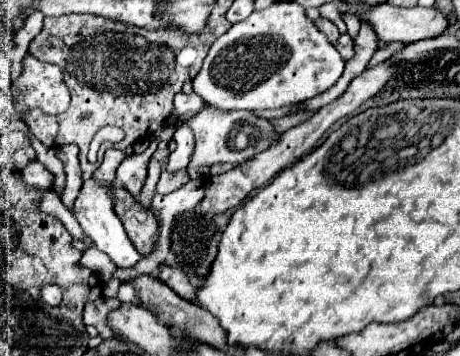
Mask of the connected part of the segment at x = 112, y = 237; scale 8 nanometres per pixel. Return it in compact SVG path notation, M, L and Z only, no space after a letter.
M94 177L86 179L80 187L80 195L74 201L74 217L78 219L82 230L92 241L94 245L104 251L116 267L134 267L136 261L142 259L142 255L134 249L132 241L126 237L122 221L118 221L118 215L114 213L114 181L98 181Z

